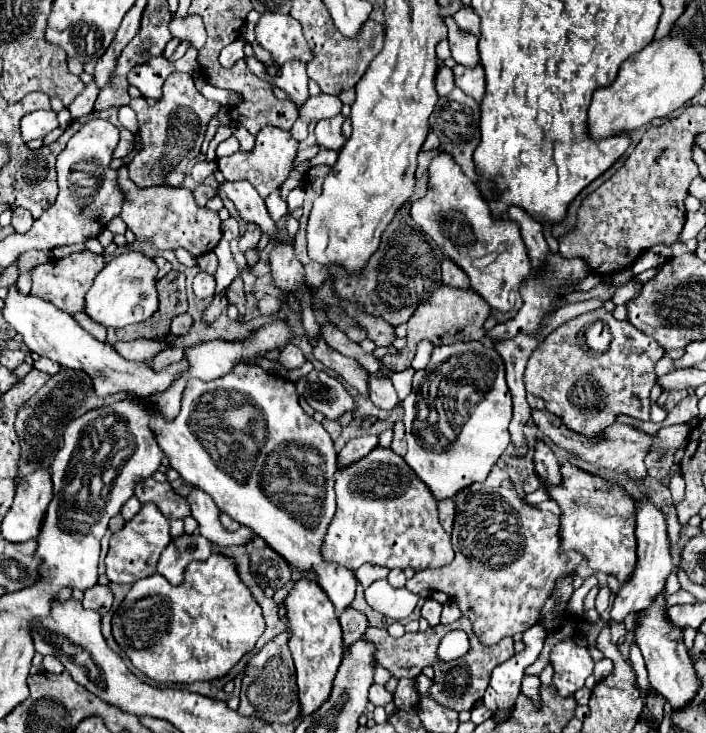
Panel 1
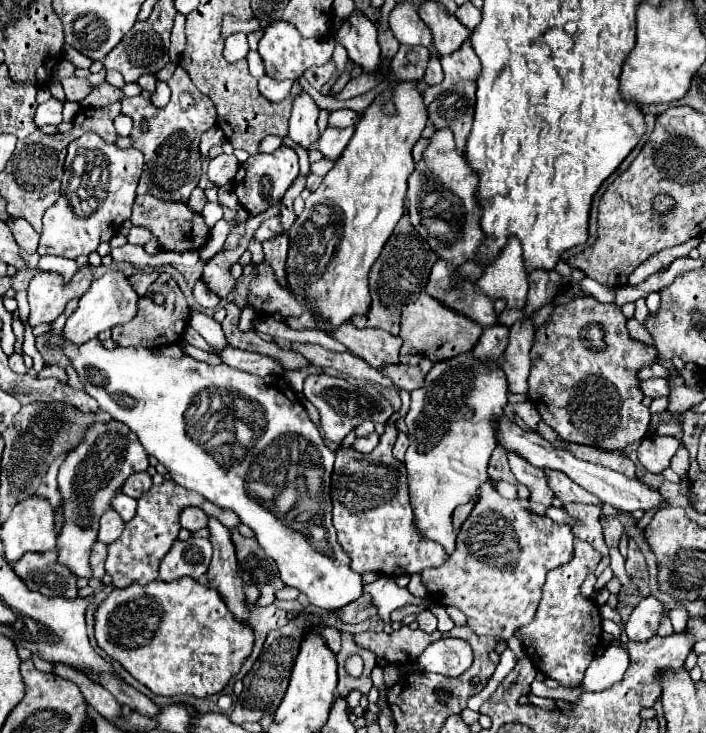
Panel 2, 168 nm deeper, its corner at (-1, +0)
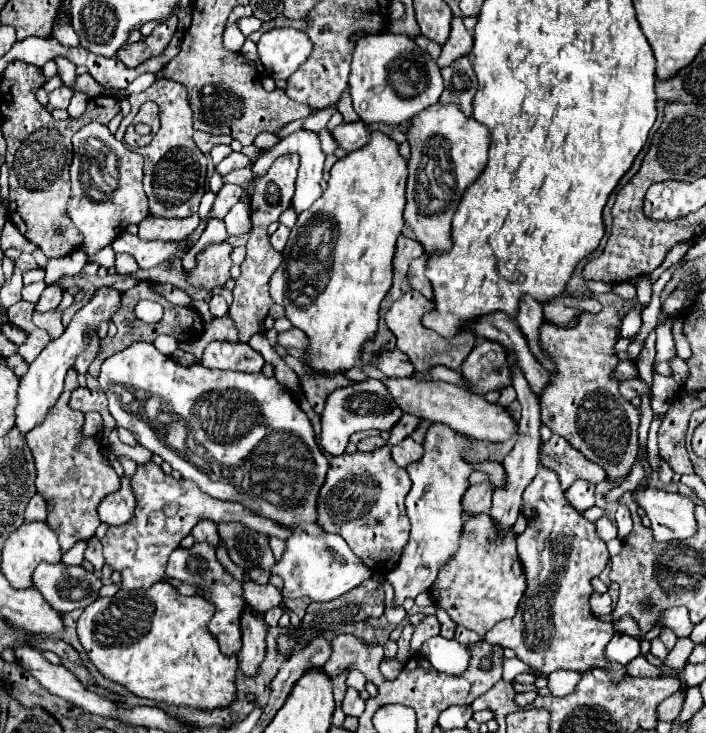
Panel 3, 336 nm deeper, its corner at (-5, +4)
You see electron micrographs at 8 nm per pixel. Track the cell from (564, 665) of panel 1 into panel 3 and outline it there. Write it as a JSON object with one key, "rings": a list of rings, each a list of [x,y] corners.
{"rings":[[[540,465],[538,475],[524,491],[524,503],[538,509],[536,521],[516,539],[518,557],[526,575],[526,591],[518,603],[516,615],[500,621],[486,633],[486,641],[508,647],[516,657],[536,673],[548,677],[552,671],[590,671],[606,669],[618,683],[626,669],[606,659],[606,645],[614,637],[612,623],[600,623],[590,611],[590,581],[600,575],[608,563],[606,543],[598,537],[596,525],[582,517],[564,497],[558,475]]]}

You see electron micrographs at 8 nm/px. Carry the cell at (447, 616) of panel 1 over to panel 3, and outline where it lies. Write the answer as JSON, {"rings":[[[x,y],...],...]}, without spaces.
{"rings":[[[438,609],[438,621],[440,621],[440,625],[442,625],[442,631],[440,631],[440,635],[442,637],[446,637],[446,639],[452,639],[454,635],[456,635],[456,623],[448,617],[448,615],[444,615],[444,611],[442,609]]]}

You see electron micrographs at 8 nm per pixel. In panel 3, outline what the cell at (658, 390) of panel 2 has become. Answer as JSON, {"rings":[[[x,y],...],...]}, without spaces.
{"rings":[[[630,379],[630,381],[620,383],[620,395],[628,401],[638,399],[638,395],[648,395],[648,391],[650,387],[642,379]]]}

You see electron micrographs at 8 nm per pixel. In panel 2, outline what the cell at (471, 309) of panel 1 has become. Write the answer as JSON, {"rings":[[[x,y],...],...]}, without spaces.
{"rings":[[[422,293],[416,303],[408,303],[402,309],[400,337],[404,339],[404,345],[400,349],[400,363],[418,365],[422,357],[428,357],[436,363],[440,359],[466,353],[476,345],[482,331],[484,327],[480,327],[480,323],[472,323],[472,319],[466,315],[456,315],[456,311],[444,307],[442,303],[436,303],[436,299],[432,299],[428,293]]]}

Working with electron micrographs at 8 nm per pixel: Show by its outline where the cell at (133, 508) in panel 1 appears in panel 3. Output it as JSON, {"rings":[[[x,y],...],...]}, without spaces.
{"rings":[[[122,475],[120,481],[122,481],[122,489],[112,493],[112,495],[106,495],[98,505],[100,521],[110,525],[110,527],[128,523],[128,519],[132,519],[134,507],[136,507],[136,499],[128,487],[130,479],[126,475]]]}

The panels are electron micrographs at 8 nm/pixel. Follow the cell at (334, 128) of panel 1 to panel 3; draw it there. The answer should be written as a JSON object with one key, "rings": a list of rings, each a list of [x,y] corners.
{"rings":[[[356,121],[356,123],[342,123],[338,125],[334,131],[332,131],[336,143],[346,149],[348,153],[350,151],[356,151],[356,149],[362,149],[368,141],[370,141],[370,133],[366,131],[364,123],[362,121]]]}

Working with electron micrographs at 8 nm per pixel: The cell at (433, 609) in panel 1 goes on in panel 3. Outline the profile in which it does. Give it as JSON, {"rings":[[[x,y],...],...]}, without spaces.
{"rings":[[[426,617],[422,623],[418,623],[418,625],[414,627],[414,633],[412,633],[412,639],[410,641],[412,653],[416,653],[426,639],[436,637],[438,633],[440,633],[440,623],[438,623],[436,617]]]}

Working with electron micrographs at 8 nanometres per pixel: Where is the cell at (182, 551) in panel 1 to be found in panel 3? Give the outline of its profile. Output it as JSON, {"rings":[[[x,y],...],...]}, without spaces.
{"rings":[[[196,543],[192,549],[178,547],[176,551],[172,551],[172,555],[168,559],[166,577],[178,579],[178,581],[188,583],[188,585],[194,585],[194,587],[200,587],[196,595],[206,597],[216,607],[214,619],[210,619],[210,623],[208,623],[210,635],[216,637],[216,641],[220,643],[220,651],[224,655],[236,655],[240,651],[240,647],[242,647],[240,617],[242,617],[242,611],[246,607],[246,601],[242,597],[242,583],[238,579],[234,579],[222,567],[222,563],[216,559],[216,553],[212,551],[212,547],[208,543]]]}

